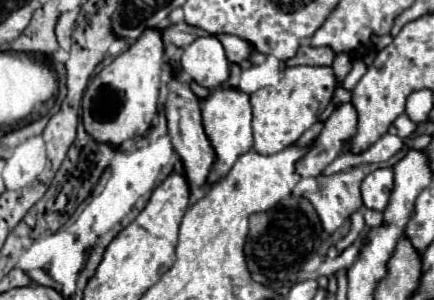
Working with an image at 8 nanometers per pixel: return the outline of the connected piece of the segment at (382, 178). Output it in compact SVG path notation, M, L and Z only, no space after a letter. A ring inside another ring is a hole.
M379 168L371 172L361 184L363 204L373 210L385 210L391 198L391 190L393 190L393 170Z

